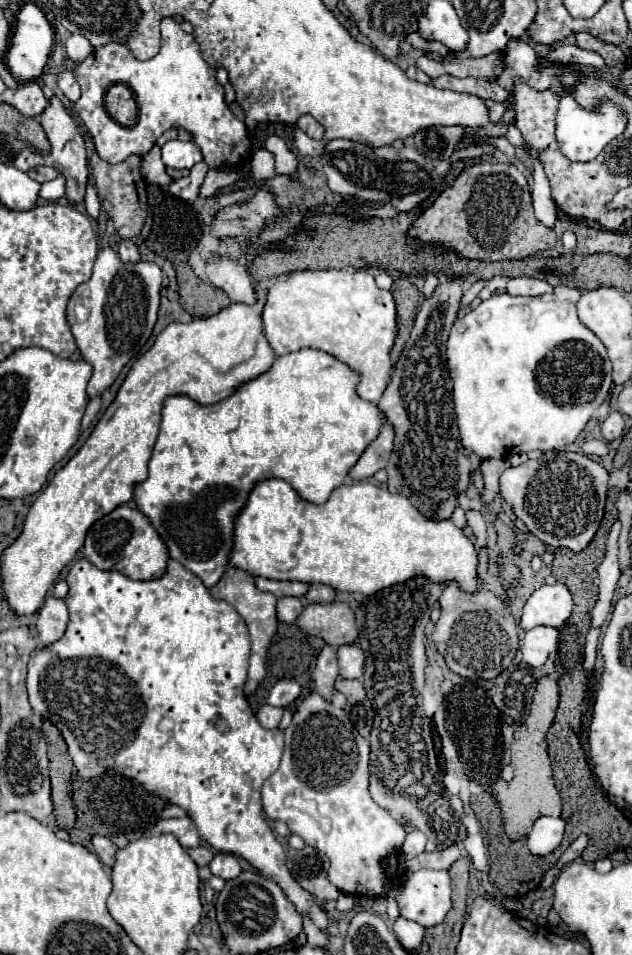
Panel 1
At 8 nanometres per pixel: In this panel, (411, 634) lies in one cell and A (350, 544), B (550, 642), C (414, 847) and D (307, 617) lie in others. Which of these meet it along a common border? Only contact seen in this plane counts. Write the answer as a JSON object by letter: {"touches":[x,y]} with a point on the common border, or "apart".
{"A":{"touches":[406,581]},"B":"apart","C":{"touches":[419,830]},"D":{"touches":[356,624]}}

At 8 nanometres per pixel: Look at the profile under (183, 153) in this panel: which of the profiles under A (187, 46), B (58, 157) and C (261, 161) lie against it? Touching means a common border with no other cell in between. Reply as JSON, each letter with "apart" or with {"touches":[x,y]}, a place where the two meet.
{"A":{"touches":[199,148]},"B":"apart","C":"apart"}

